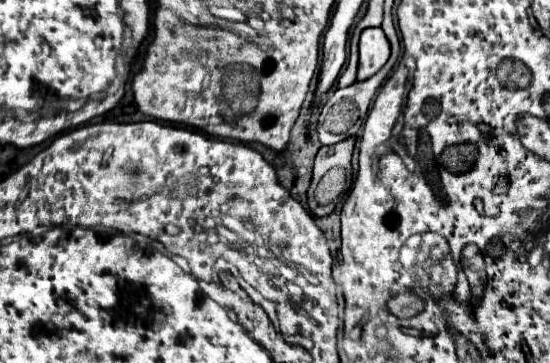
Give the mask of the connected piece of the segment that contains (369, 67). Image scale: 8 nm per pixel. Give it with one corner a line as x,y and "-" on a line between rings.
369,27
359,37
359,73
357,79
375,75
389,59
391,47
379,27

